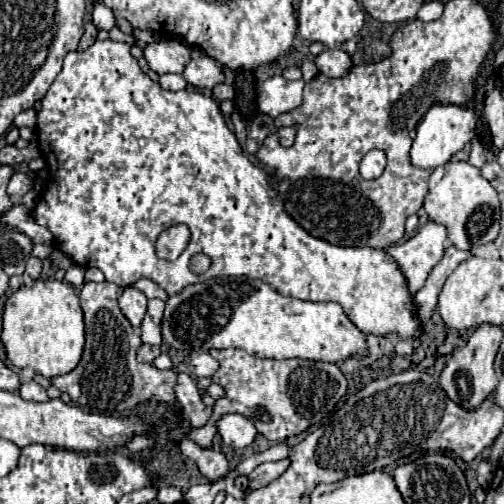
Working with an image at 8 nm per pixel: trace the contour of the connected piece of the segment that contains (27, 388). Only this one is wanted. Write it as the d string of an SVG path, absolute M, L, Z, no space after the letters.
M36 381L24 383L24 385L20 387L20 397L28 399L28 401L48 401L46 389L44 389L44 387L40 387Z

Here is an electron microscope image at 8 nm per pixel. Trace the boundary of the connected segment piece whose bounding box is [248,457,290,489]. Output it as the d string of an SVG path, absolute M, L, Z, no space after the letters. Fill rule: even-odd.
M290 457L282 459L282 461L270 461L270 463L262 463L258 465L250 475L248 475L248 489L260 489L266 487L268 483L272 483L274 479L278 479L286 469L290 467Z

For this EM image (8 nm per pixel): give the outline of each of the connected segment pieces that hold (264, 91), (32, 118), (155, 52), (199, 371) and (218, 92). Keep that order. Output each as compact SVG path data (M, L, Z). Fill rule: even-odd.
M274 75L264 81L258 95L258 109L270 117L292 111L302 103L304 81L288 81L282 75Z
M34 109L22 111L22 113L14 119L14 123L16 123L16 127L30 127L30 129L34 129L34 127L36 127L36 111L34 111Z
M164 39L158 43L150 43L144 47L144 57L148 59L148 65L158 75L164 73L182 73L188 65L190 47L176 41L176 39Z
M198 353L198 355L194 355L192 361L190 361L190 365L192 365L192 371L194 371L196 377L212 377L216 373L216 369L218 369L216 359L210 353Z
M226 83L216 85L216 87L212 89L212 93L214 93L214 99L218 99L218 101L234 99L234 87L230 87L230 85L226 85Z

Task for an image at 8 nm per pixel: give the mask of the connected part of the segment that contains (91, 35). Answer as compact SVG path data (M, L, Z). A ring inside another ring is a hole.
M86 23L86 25L84 25L84 35L82 35L80 45L78 45L78 51L88 49L88 47L96 41L96 33L98 33L98 29L96 29L92 23Z

